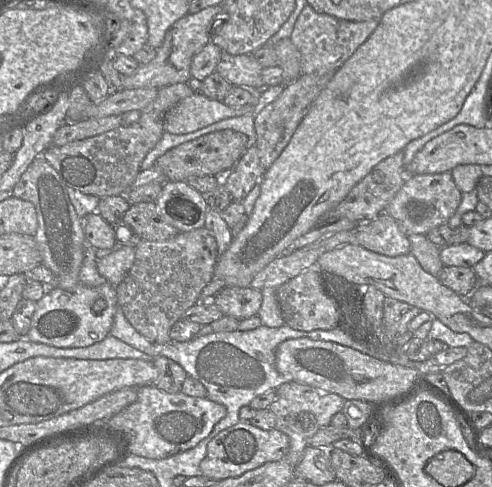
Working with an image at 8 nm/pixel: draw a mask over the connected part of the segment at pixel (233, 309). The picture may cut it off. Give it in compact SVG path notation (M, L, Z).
M225 286L213 298L224 315L239 320L258 315L262 304L261 290L252 287Z

